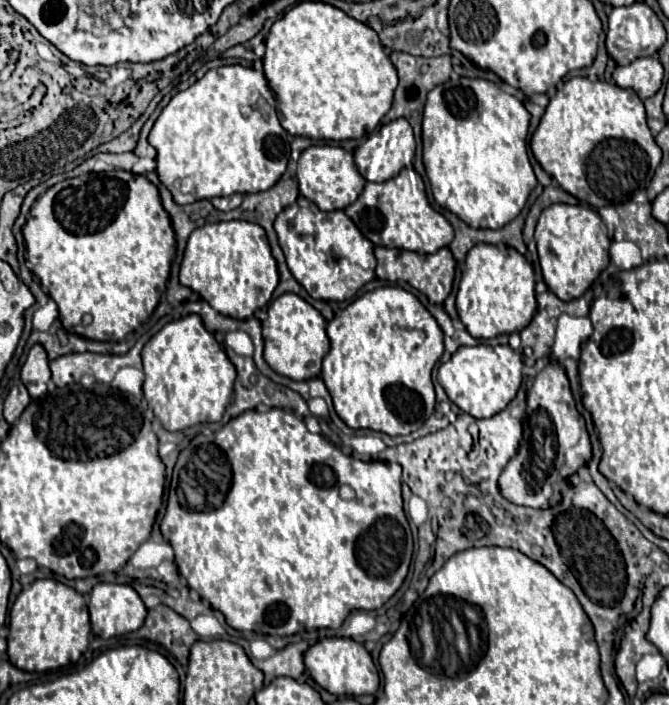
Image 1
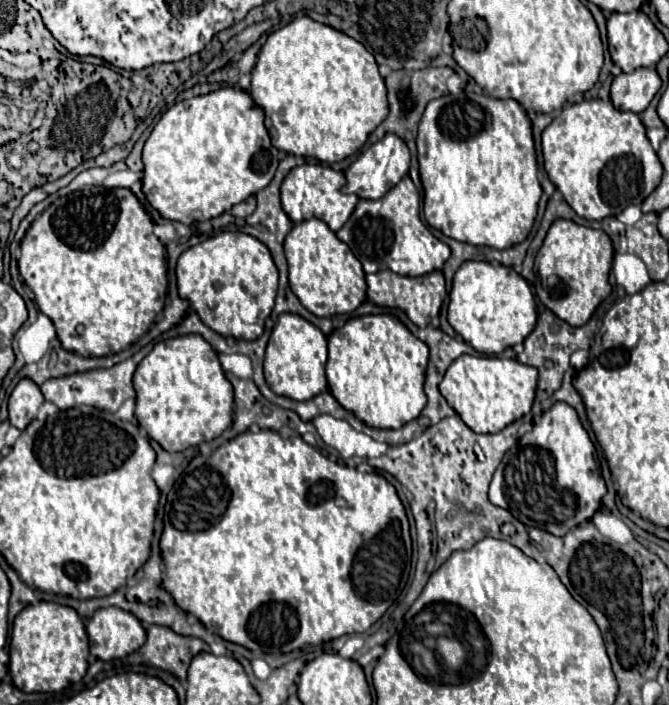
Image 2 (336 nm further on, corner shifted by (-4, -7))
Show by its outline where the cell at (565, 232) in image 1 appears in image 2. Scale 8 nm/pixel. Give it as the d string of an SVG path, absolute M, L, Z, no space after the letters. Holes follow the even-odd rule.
M555 220L535 258L537 298L567 324L583 326L595 308L611 294L609 272L613 254L611 238L603 230L579 226L571 220Z

